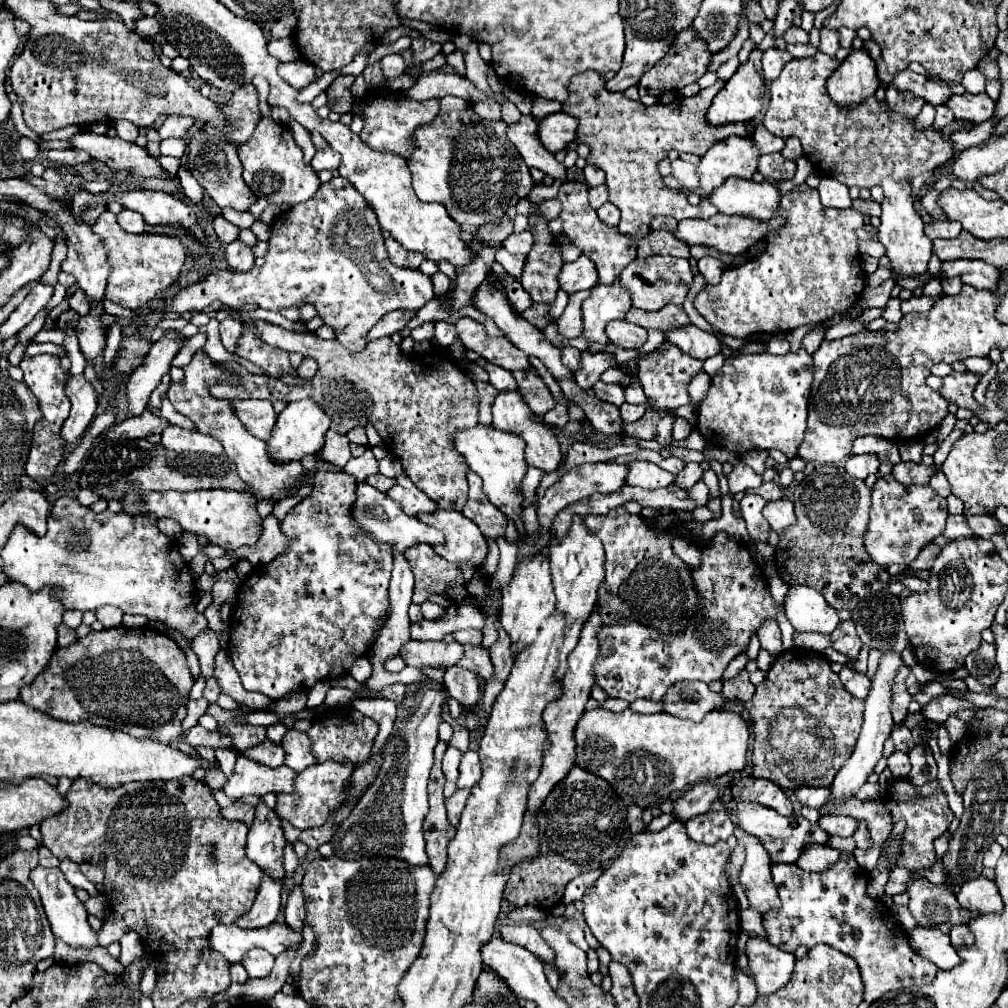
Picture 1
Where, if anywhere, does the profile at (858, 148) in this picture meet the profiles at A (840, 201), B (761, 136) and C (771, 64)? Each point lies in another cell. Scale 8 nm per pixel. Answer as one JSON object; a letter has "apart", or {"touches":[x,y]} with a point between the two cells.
{"A":{"touches":[837,179]},"B":{"touches":[771,132]},"C":{"touches":[781,70]}}

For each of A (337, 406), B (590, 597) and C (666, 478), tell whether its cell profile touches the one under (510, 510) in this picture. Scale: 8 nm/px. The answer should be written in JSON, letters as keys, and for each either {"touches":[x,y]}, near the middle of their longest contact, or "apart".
{"A":{"touches":[455,444]},"B":"apart","C":"apart"}

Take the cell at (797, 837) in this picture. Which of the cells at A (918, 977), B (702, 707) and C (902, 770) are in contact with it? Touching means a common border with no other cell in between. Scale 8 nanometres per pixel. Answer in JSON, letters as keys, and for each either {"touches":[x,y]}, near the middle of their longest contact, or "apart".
{"A":{"touches":[784,863]},"B":"apart","C":"apart"}

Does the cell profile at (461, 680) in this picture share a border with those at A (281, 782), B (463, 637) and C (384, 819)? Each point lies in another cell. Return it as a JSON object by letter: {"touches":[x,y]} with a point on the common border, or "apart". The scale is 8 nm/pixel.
{"A":"apart","B":"apart","C":{"touches":[444,684]}}

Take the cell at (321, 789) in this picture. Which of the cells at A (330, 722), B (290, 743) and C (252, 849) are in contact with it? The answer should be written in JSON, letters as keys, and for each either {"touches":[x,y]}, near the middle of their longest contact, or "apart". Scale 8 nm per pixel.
{"A":{"touches":[337,761]},"B":{"touches":[306,767]},"C":{"touches":[277,815]}}

